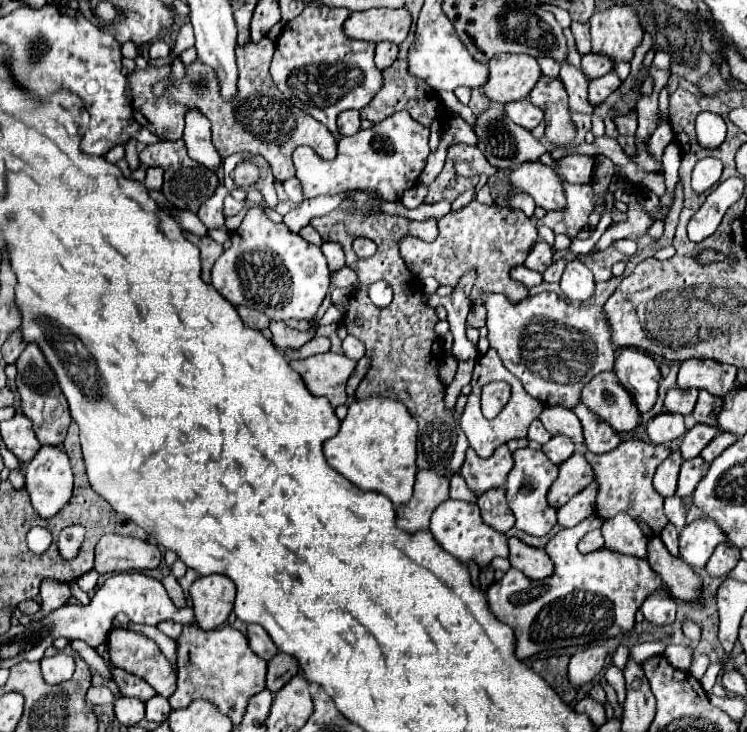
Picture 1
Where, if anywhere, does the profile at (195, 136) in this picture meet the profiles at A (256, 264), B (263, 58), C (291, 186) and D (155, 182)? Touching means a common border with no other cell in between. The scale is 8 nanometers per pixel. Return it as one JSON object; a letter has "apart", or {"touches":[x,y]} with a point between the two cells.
{"A":"apart","B":{"touches":[210,127]},"C":"apart","D":"apart"}

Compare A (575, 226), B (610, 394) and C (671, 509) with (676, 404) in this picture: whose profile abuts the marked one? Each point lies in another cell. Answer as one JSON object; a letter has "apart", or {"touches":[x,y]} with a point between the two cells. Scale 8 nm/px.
{"A":"apart","B":"apart","C":"apart"}

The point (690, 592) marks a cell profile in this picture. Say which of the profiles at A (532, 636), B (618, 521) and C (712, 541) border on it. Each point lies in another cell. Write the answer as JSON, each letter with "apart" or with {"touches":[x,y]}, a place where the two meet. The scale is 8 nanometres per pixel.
{"A":{"touches":[655,572]},"B":{"touches":[646,546]},"C":{"touches":[687,563]}}

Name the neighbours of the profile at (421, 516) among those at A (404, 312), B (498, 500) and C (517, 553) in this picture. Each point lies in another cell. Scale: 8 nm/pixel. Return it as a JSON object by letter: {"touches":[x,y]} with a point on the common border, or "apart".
{"A":{"touches":[430,470]},"B":"apart","C":"apart"}

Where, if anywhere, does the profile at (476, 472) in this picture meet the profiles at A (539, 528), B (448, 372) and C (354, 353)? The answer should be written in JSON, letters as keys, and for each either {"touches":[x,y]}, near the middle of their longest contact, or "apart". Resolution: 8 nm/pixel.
{"A":{"touches":[510,469]},"B":"apart","C":"apart"}

